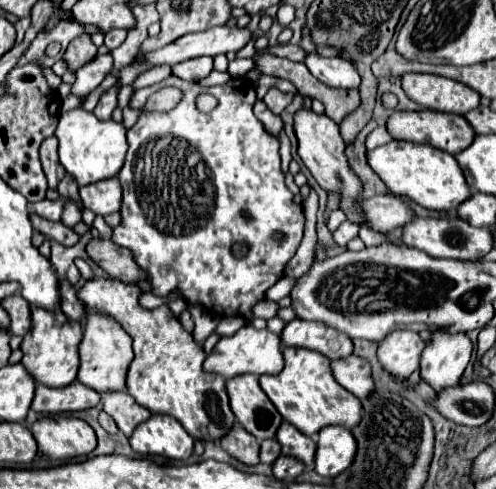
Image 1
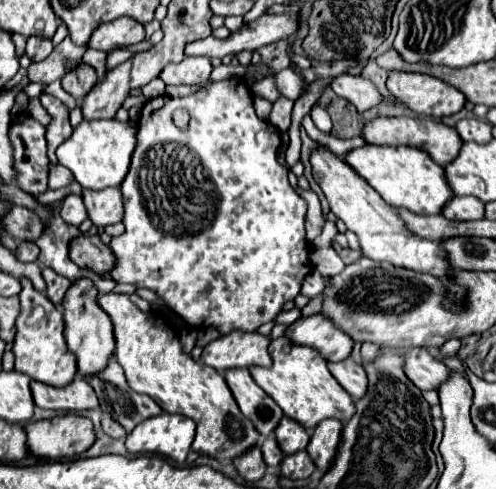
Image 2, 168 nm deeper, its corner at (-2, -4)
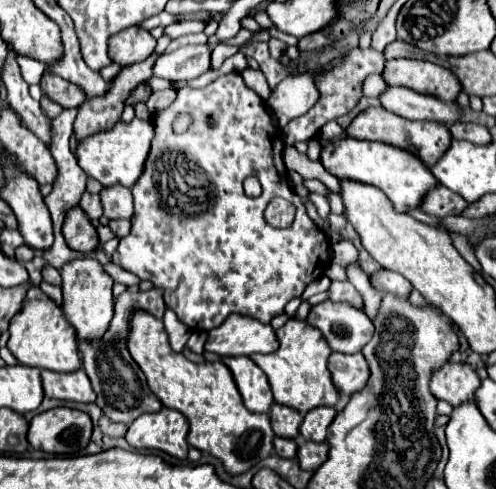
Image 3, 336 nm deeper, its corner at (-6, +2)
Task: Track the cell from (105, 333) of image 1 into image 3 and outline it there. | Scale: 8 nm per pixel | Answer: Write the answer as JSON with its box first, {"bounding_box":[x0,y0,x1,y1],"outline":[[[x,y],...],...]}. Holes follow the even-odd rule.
{"bounding_box":[62,257,114,339],"outline":[[[82,257],[66,263],[62,267],[62,293],[64,305],[62,311],[66,319],[76,329],[78,339],[96,339],[102,337],[108,329],[114,313],[114,297],[112,297],[112,277],[102,269],[102,265],[92,257]]]}

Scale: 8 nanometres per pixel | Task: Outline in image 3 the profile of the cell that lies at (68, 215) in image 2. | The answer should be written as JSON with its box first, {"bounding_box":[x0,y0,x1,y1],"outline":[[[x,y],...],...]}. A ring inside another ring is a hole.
{"bounding_box":[80,193,102,221],"outline":[[[84,193],[84,197],[80,199],[80,207],[88,213],[88,217],[94,221],[94,219],[100,219],[102,217],[102,201],[100,201],[100,195],[94,195],[94,193]]]}

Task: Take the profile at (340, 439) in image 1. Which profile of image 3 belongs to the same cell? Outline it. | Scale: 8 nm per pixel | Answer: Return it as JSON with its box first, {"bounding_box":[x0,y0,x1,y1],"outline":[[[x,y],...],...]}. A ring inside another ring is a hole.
{"bounding_box":[300,407,336,441],"outline":[[[316,407],[308,411],[300,425],[300,435],[306,441],[324,441],[328,433],[328,425],[334,421],[334,417],[336,417],[334,407]]]}

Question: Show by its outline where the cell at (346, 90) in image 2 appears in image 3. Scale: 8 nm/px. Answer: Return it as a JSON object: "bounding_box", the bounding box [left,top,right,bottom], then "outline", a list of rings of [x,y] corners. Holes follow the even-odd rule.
{"bounding_box":[380,87,462,125],"outline":[[[388,87],[380,95],[380,103],[404,119],[438,121],[444,125],[452,125],[452,123],[460,121],[460,117],[462,117],[462,111],[456,101],[446,103],[446,101],[440,101],[438,97],[420,95],[406,87]]]}

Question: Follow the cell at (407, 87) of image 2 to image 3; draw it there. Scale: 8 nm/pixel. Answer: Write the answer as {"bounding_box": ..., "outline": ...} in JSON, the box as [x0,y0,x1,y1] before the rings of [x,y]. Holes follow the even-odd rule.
{"bounding_box":[382,59,460,101],"outline":[[[392,59],[386,61],[382,77],[388,85],[408,87],[422,95],[434,95],[442,101],[454,101],[460,93],[460,83],[452,71],[418,59]]]}

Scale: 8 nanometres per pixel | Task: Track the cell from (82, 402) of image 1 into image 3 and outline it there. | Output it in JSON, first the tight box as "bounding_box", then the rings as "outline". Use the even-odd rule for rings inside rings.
{"bounding_box":[42,369,96,403],"outline":[[[78,369],[72,373],[42,371],[42,385],[44,385],[46,397],[52,397],[52,399],[82,401],[82,403],[96,401],[96,395],[92,393],[92,387],[84,369]]]}

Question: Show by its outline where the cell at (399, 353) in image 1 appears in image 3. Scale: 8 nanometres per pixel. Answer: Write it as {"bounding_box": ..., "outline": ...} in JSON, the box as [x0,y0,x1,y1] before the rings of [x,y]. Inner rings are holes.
{"bounding_box":[430,363,480,407],"outline":[[[448,363],[442,369],[438,369],[430,381],[432,393],[438,399],[450,403],[452,407],[458,407],[466,401],[474,403],[474,393],[478,387],[480,377],[466,363]]]}

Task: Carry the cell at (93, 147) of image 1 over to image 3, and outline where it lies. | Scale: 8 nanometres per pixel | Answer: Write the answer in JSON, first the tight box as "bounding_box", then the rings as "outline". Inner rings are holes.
{"bounding_box":[76,117,154,189],"outline":[[[136,117],[128,125],[118,121],[110,129],[110,133],[96,133],[96,135],[78,143],[78,149],[76,149],[78,165],[84,169],[86,175],[94,177],[104,187],[120,183],[120,185],[132,189],[144,171],[144,163],[146,163],[146,157],[150,153],[152,137],[154,137],[154,123],[150,119]]]}

